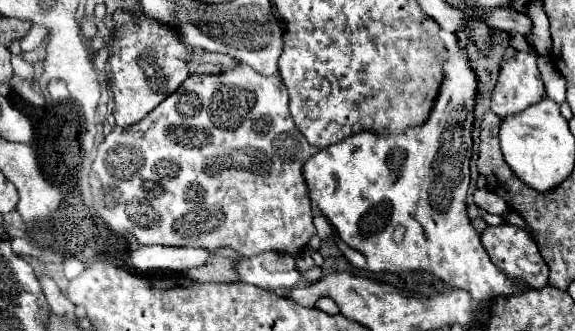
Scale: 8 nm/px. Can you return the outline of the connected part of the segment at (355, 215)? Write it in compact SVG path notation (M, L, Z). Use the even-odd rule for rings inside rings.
M459 45L459 51L449 51L449 61L447 61L447 75L443 79L443 89L439 93L439 99L433 107L433 113L431 117L427 119L425 125L421 127L409 127L405 129L403 133L399 135L393 135L393 137L381 137L381 135L373 135L373 133L361 133L361 135L355 135L355 137L347 137L327 149L321 149L317 151L315 155L311 155L303 167L303 175L305 175L305 181L307 181L307 187L309 187L309 197L311 201L317 203L317 207L321 209L321 213L331 221L337 237L341 239L343 247L341 253L343 257L351 263L351 267L355 269L363 269L363 271L391 271L391 273L405 273L405 271L429 271L431 275L439 277L445 285L449 287L455 287L455 289L463 289L467 291L475 301L487 301L487 299L493 299L493 297L499 297L499 295L513 295L513 293L519 293L523 291L523 287L519 283L513 283L509 281L489 259L487 251L483 249L481 241L479 241L479 233L473 229L469 217L467 217L467 203L465 203L465 197L467 197L467 189L469 189L469 159L471 159L471 127L473 127L473 97L475 97L475 87L477 87L477 81L475 81L475 75L473 71L469 69L469 63L467 63L467 57L463 53L463 47L465 45ZM401 225L405 231L403 231L403 239L401 241L395 241L393 239L393 231L395 227Z

